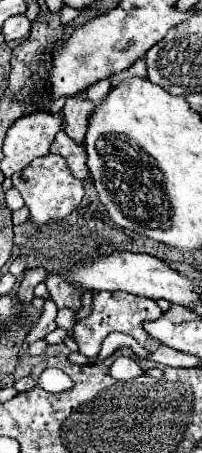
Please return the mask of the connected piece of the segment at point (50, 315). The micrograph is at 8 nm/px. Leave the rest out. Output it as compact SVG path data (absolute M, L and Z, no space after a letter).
M45 300L45 308L43 308L43 314L37 322L37 326L33 328L33 332L25 338L23 346L21 346L21 354L27 354L27 348L33 340L39 340L39 338L45 338L49 332L53 332L57 328L57 322L55 322L55 316L57 316L57 306L51 302L51 300Z

